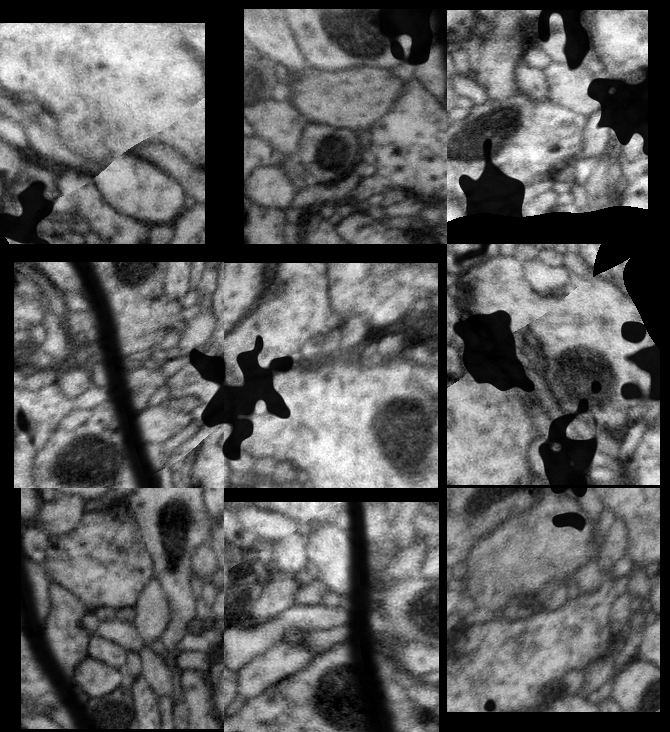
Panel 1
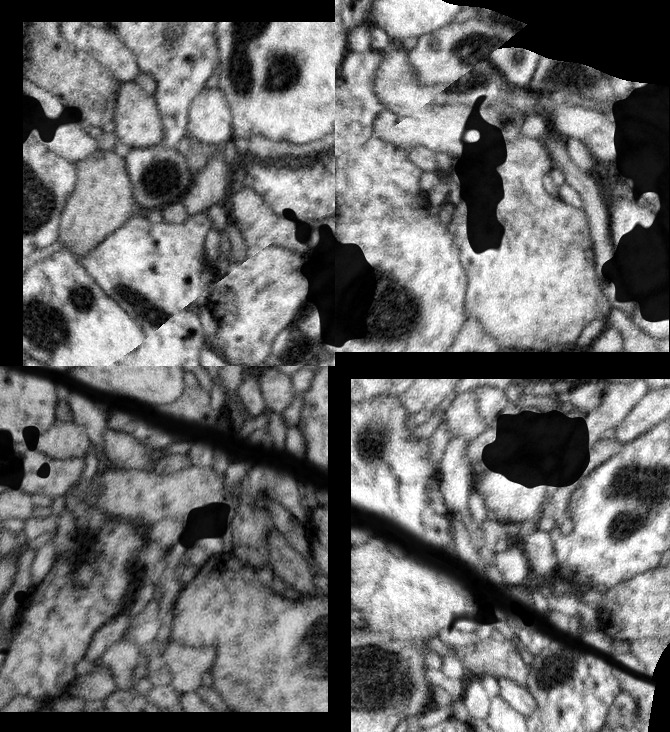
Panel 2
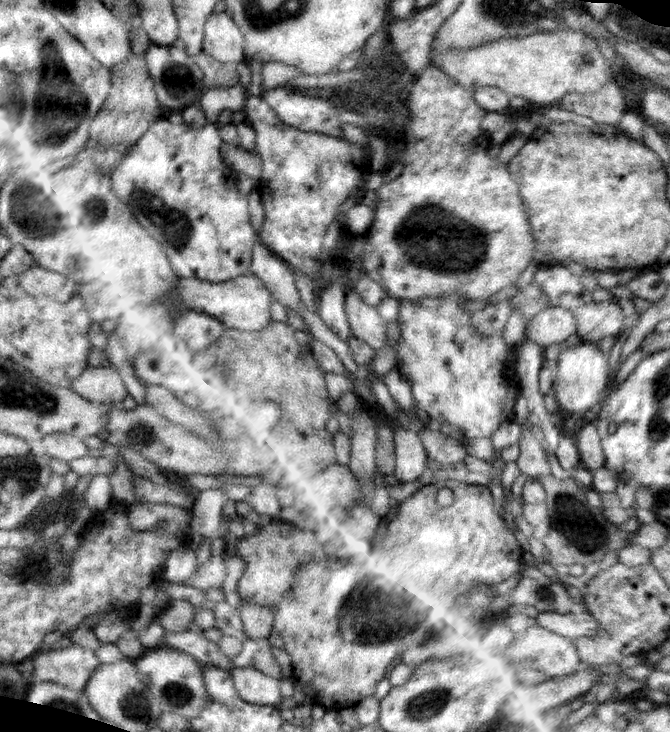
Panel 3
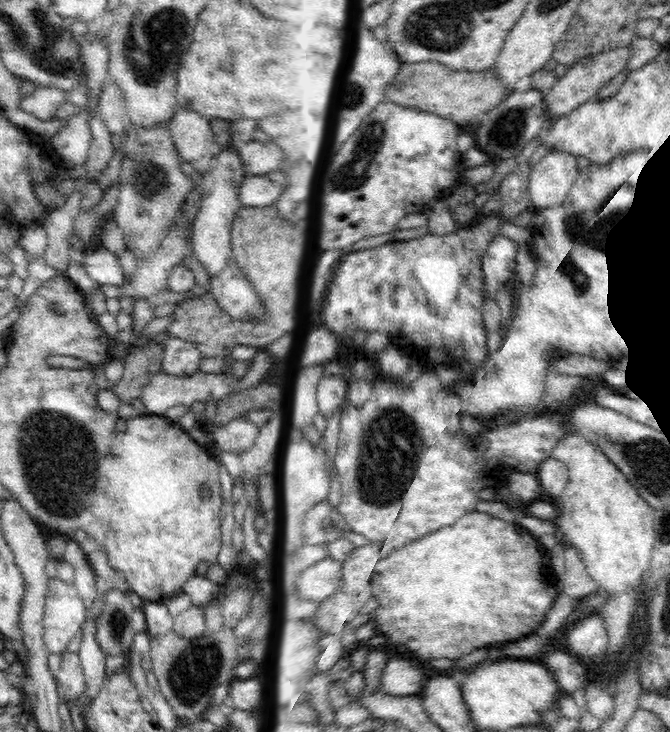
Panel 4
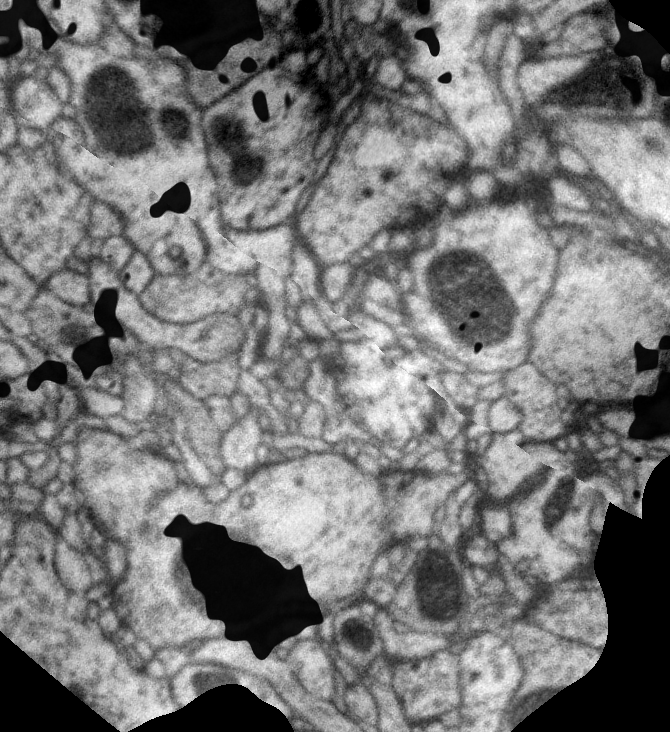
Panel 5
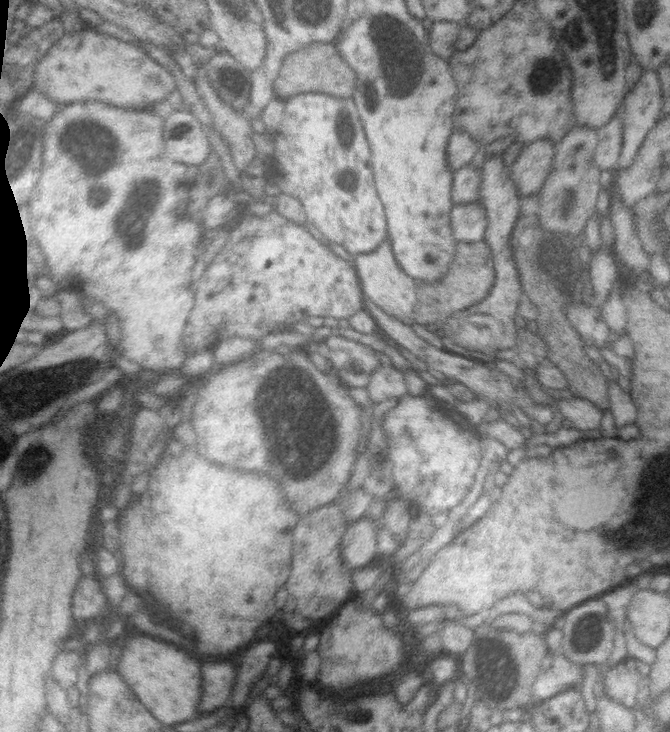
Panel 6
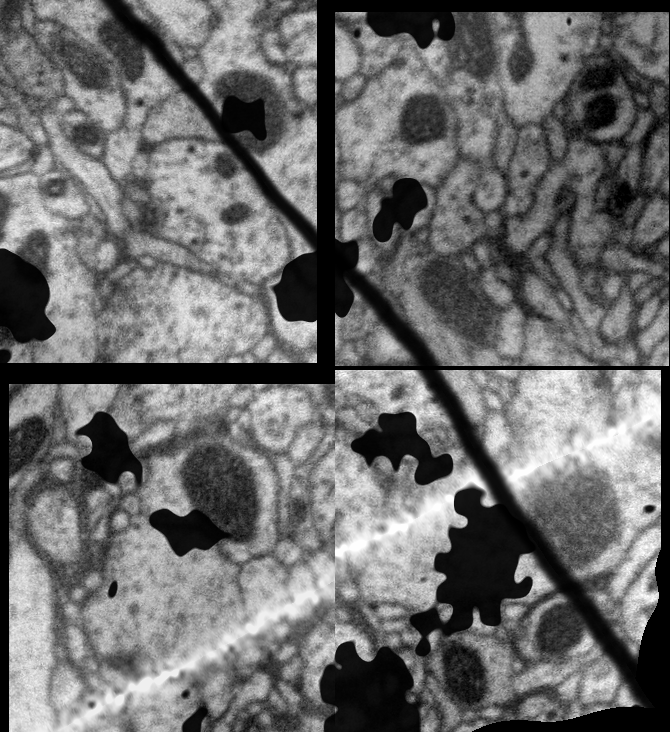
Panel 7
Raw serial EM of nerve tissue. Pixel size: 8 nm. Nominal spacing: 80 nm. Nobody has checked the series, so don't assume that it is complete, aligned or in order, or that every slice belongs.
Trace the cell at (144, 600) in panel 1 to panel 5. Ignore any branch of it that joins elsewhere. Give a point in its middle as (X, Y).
(70, 286)

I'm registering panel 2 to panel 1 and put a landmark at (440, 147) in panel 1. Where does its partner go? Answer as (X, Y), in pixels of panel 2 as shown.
(144, 286)

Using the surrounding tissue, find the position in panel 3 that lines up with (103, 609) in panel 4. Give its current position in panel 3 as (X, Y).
(536, 609)

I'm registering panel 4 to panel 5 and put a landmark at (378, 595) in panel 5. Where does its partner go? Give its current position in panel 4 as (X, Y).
(153, 627)

